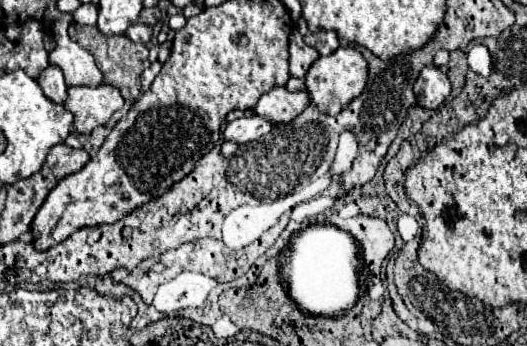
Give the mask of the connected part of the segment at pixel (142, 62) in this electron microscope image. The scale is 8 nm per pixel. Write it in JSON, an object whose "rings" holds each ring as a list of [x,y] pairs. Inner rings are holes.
{"rings":[[[72,23],[68,33],[70,33],[72,41],[76,41],[80,47],[88,49],[94,55],[96,65],[104,73],[104,83],[106,85],[112,85],[112,87],[120,89],[120,93],[122,93],[122,97],[126,101],[136,101],[140,97],[140,75],[150,65],[150,61],[148,61],[148,47],[144,43],[128,41],[126,35],[106,37],[106,35],[102,35],[98,31],[98,27],[94,27],[94,25],[80,25],[80,23]]]}

